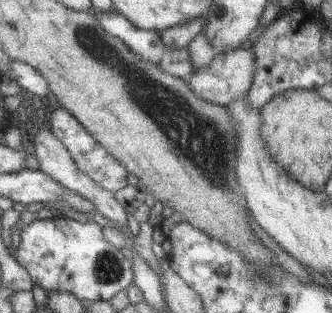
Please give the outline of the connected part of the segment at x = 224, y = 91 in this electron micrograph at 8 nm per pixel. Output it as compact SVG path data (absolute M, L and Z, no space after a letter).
M237 48L216 52L214 59L208 64L208 68L202 68L198 72L192 72L186 77L185 85L191 93L200 99L206 99L216 105L228 105L234 98L241 97L248 92L251 82L254 79L256 65L252 49Z

